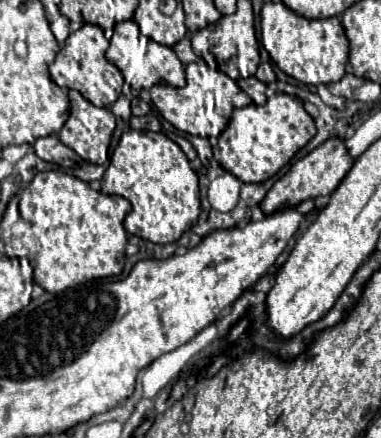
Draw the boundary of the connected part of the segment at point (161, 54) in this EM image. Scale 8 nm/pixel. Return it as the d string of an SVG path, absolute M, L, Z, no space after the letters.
M121 21L115 25L111 45L105 53L105 57L123 73L125 81L133 89L151 89L157 83L167 83L173 87L183 87L185 85L185 67L177 59L175 51L171 47L159 45L145 35L141 35L139 25L135 21Z

